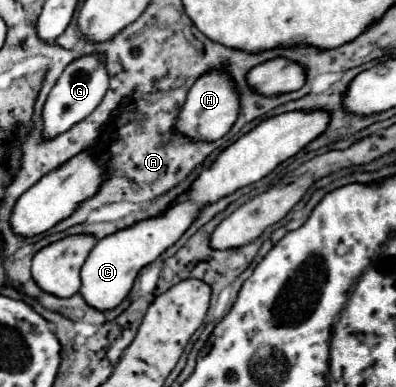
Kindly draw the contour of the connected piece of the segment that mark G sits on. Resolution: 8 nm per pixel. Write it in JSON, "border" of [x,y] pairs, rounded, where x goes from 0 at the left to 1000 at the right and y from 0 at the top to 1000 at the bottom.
{"border":[[[247,140],[207,145],[207,150],[187,155],[182,165],[172,165],[167,181],[157,186],[157,196],[146,202],[146,212],[136,217],[136,227],[126,233],[121,258],[106,279],[111,336],[101,341],[101,351],[111,362],[131,362],[146,346],[177,336],[192,315],[212,310],[258,264],[258,248],[268,243],[268,227],[273,227],[273,196],[268,196],[258,145],[247,145]]]}

